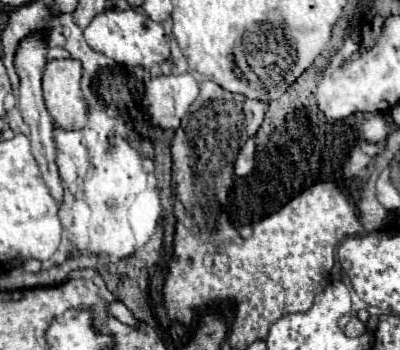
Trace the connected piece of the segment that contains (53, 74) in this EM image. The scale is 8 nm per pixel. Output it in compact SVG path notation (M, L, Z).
M52 59L42 77L44 101L50 117L62 129L82 129L88 105L80 89L82 63L76 59Z

